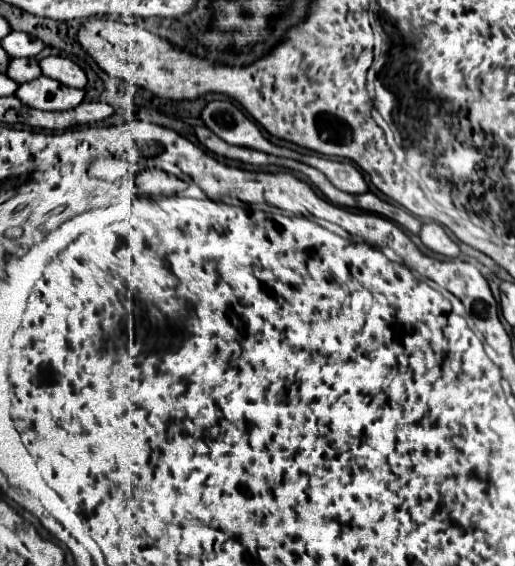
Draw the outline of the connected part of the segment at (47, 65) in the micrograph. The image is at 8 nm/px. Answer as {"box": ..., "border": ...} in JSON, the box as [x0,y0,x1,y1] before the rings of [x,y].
{"box":[41,56,87,88],"border":[[[47,56],[41,60],[41,70],[45,76],[49,76],[65,86],[71,86],[71,88],[85,88],[85,84],[87,84],[85,72],[69,58]]]}

